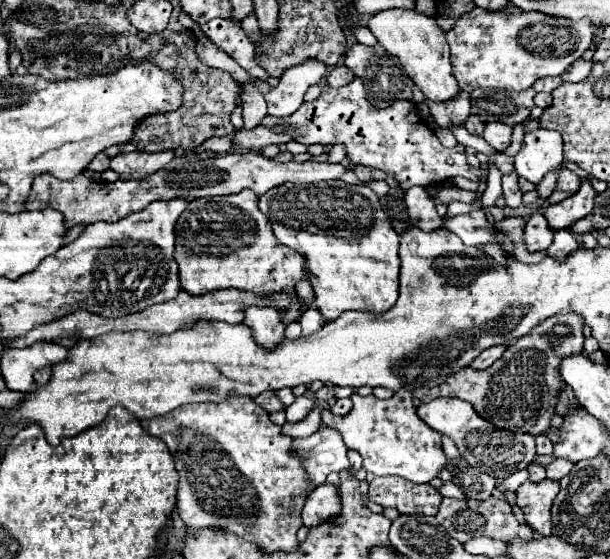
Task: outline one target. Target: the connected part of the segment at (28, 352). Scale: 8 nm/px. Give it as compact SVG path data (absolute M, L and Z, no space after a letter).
M37 341L25 349L5 349L1 357L1 377L11 391L27 393L35 387L33 373L45 365L55 365L67 357L69 349L49 343Z

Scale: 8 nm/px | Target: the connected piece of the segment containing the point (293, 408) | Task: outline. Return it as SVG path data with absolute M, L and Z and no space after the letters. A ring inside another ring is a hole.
M297 399L297 403L293 403L285 409L287 411L287 421L289 423L303 421L315 409L315 405L317 405L315 399Z

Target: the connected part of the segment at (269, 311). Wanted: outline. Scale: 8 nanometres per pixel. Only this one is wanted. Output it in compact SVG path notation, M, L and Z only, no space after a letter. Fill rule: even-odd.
M249 307L245 309L245 325L253 329L253 339L265 349L285 339L285 325L279 321L279 313L273 307Z

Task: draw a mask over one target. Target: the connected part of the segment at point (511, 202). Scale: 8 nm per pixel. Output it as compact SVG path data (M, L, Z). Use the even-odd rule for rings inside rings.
M517 173L503 177L503 195L505 195L507 207L519 207L521 205L523 193L519 191L519 185L517 185Z

